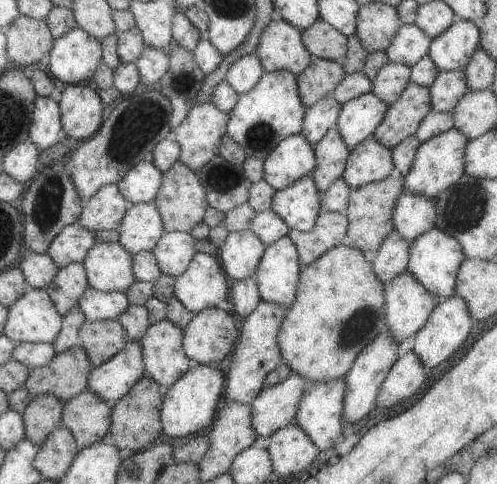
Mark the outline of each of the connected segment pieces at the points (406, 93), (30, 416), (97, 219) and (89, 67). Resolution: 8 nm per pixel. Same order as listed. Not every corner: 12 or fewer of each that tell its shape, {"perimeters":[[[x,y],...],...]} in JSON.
{"perimeters":[[[407,83],[372,136],[393,148],[429,111],[428,88]],[[53,394],[32,396],[20,412],[24,439],[40,445],[60,426]],[[116,184],[82,203],[75,222],[93,232],[116,230],[131,205]],[[77,28],[53,39],[44,70],[83,84],[101,64],[98,40]]]}

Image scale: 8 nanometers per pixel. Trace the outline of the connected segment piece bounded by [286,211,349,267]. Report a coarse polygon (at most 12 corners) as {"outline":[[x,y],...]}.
{"outline":[[319,211],[308,231],[286,236],[307,267],[339,245],[349,220],[339,212]]}

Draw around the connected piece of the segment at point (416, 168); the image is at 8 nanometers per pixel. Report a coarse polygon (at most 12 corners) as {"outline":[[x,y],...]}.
{"outline":[[451,127],[421,143],[403,191],[436,198],[463,174],[467,141]]}

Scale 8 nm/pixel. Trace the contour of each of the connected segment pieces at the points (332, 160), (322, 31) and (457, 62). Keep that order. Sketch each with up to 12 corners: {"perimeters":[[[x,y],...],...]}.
{"perimeters":[[[335,126],[312,145],[311,180],[323,194],[345,170],[349,148]],[[319,19],[300,31],[312,57],[340,64],[346,36]],[[456,20],[431,39],[438,71],[462,70],[479,46],[478,23]]]}

